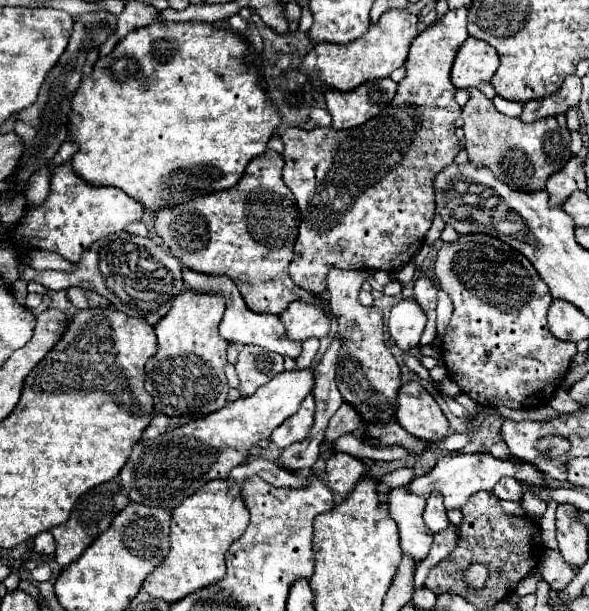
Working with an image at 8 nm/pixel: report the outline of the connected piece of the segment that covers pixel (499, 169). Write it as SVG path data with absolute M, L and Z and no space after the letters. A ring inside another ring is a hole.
M468 90L470 100L462 108L464 118L464 148L468 160L482 164L494 172L496 178L512 186L514 190L534 192L546 186L546 180L556 170L562 170L572 158L570 154L570 132L560 128L556 118L542 118L532 124L524 124L518 118L500 114L492 100L488 100L480 90Z

